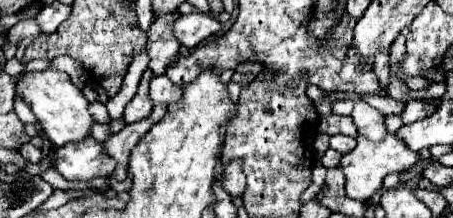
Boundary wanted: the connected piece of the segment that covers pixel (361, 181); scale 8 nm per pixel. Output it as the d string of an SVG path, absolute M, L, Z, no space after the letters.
M389 132L383 142L369 142L367 138L357 136L357 148L341 158L341 170L345 174L345 192L353 200L369 200L383 184L383 178L405 166L413 166L419 160L419 154L409 150L395 132Z

